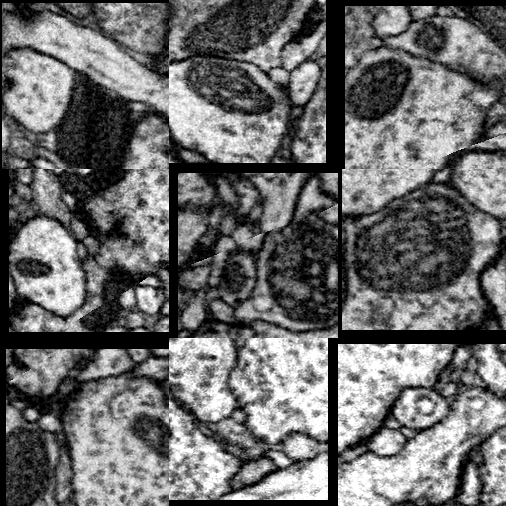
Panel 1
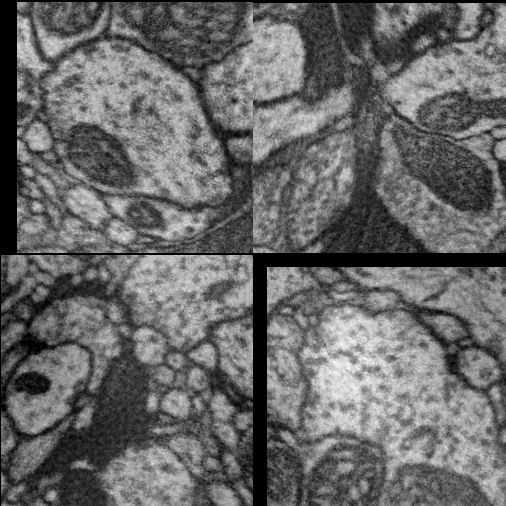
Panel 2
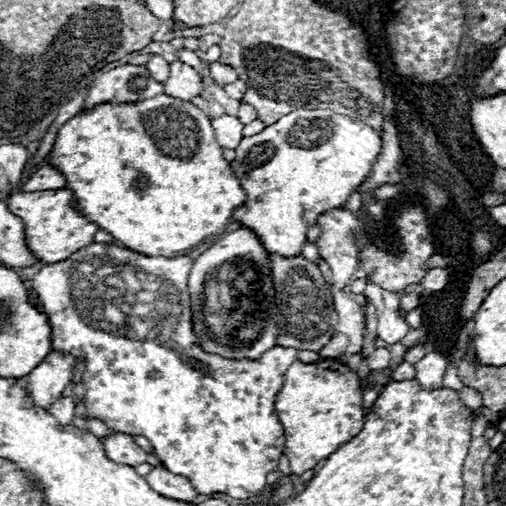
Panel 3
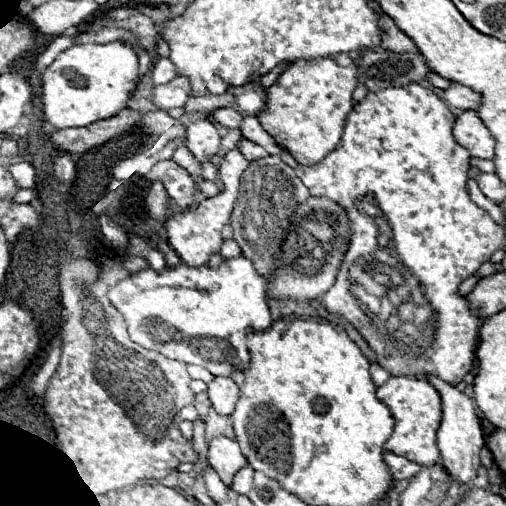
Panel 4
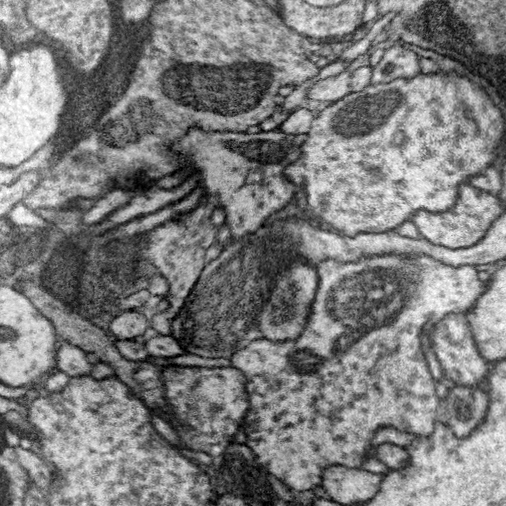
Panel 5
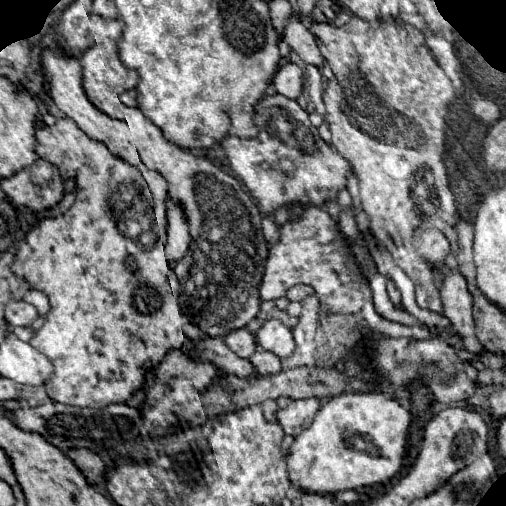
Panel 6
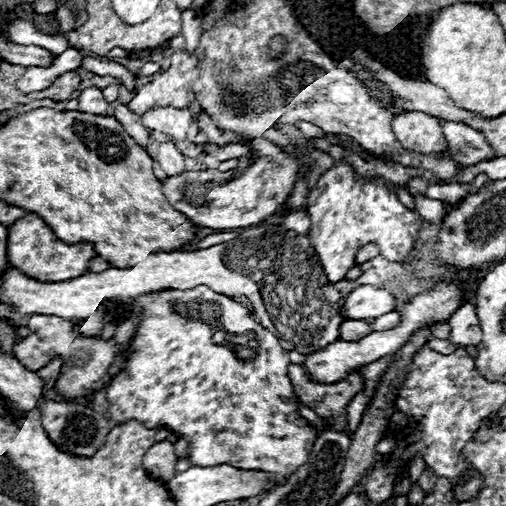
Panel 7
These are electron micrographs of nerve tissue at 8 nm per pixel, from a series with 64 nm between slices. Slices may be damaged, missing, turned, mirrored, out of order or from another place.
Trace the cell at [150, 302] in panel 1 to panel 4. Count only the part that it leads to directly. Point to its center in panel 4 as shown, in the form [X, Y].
[202, 138]

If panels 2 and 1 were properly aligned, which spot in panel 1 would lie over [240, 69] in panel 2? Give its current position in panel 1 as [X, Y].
[475, 185]

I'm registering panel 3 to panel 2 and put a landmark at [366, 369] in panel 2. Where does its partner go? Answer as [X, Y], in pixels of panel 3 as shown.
[224, 434]

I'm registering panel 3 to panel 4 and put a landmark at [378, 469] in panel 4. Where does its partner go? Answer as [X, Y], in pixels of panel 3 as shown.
[58, 165]

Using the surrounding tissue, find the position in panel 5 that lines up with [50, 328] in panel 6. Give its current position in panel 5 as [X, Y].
[353, 442]

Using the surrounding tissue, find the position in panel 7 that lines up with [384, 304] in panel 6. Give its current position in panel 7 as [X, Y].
[426, 203]

